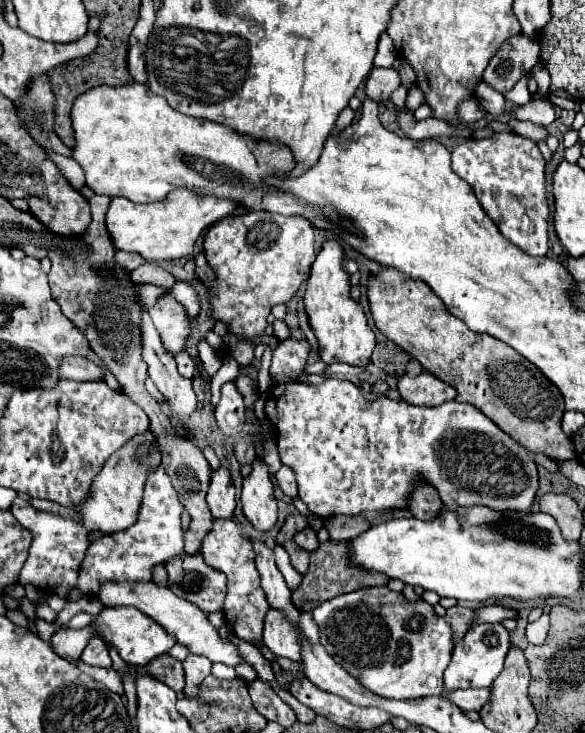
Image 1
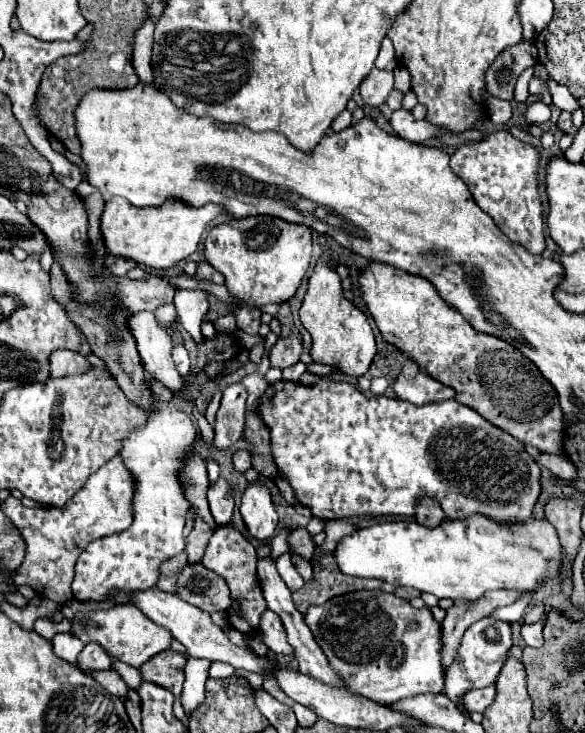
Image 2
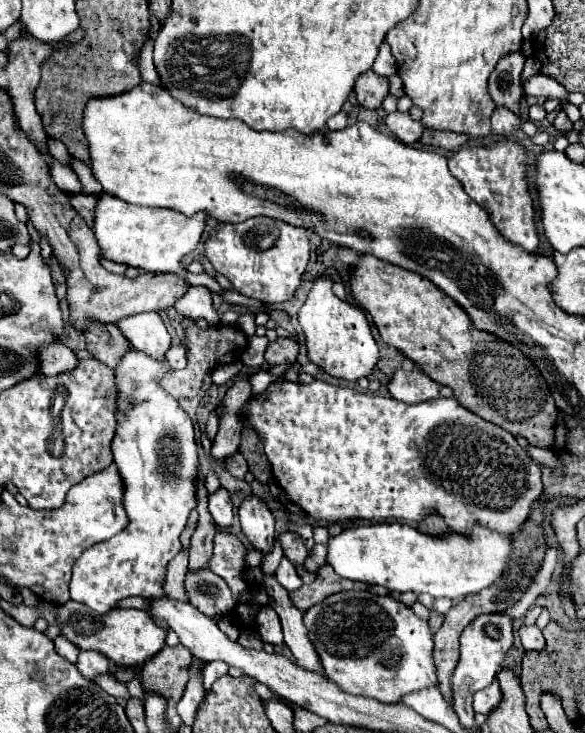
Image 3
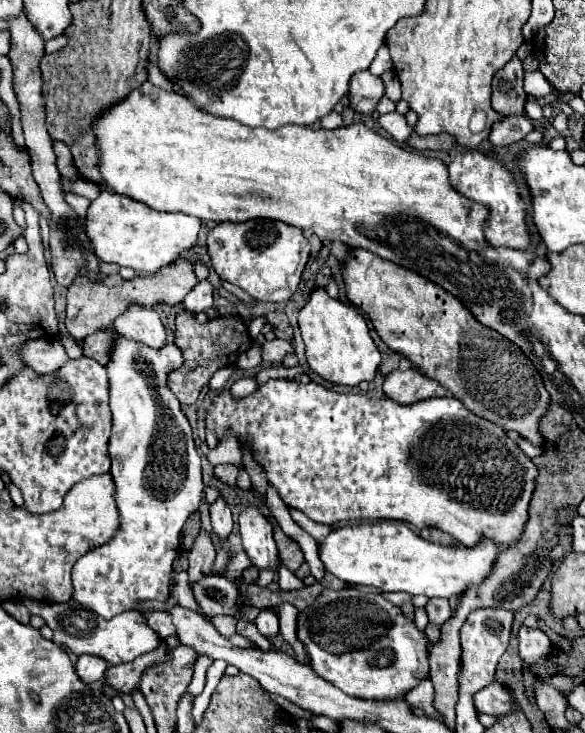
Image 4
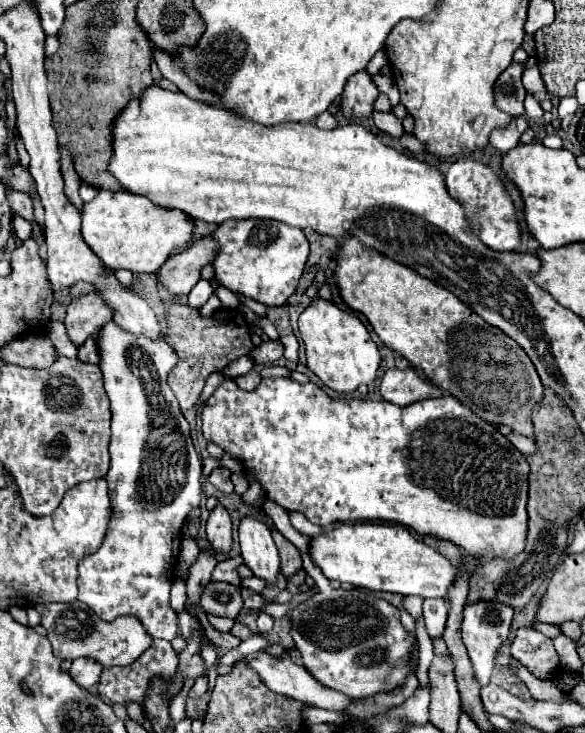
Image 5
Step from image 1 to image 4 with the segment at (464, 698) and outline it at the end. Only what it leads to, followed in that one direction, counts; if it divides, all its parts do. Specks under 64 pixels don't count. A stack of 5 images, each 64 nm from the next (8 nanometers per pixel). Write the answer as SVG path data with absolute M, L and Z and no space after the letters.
M492 682L490 686L482 688L480 692L476 692L474 696L474 706L480 714L492 714L492 716L500 716L500 714L508 714L512 710L512 698L510 694L502 688L502 684Z

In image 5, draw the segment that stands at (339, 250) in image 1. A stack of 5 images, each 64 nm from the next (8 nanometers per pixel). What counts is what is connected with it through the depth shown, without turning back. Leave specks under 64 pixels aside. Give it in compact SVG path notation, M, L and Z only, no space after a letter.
M312 298L298 320L300 336L306 344L308 368L332 390L354 392L360 384L370 384L380 368L380 352L370 338L364 322L350 310L340 310L334 302L324 298Z

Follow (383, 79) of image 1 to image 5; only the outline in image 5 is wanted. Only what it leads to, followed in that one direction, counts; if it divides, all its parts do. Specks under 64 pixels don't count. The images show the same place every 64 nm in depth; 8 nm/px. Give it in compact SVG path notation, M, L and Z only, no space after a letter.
M366 70L356 72L346 82L346 88L344 88L344 94L342 94L342 112L344 112L344 116L346 118L372 116L374 102L378 98L378 94L380 94L380 90L374 84L372 76Z

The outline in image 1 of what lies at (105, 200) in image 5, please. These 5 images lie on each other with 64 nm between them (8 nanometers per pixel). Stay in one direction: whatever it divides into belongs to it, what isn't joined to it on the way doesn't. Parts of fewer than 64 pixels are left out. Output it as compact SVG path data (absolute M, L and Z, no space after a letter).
M176 188L162 202L132 204L124 198L114 198L106 214L106 226L114 240L116 250L138 252L148 262L184 258L194 252L194 242L204 228L218 222L220 218L236 212L240 204L230 198L200 196L188 188Z

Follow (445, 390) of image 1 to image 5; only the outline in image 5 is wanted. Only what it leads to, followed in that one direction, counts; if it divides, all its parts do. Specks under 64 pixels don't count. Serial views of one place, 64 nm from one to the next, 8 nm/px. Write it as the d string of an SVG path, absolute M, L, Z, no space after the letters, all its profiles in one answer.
M392 368L384 374L380 382L380 394L384 400L398 404L398 406L408 406L418 400L426 398L440 398L442 390L428 382L426 378L420 378L412 368L398 370Z

